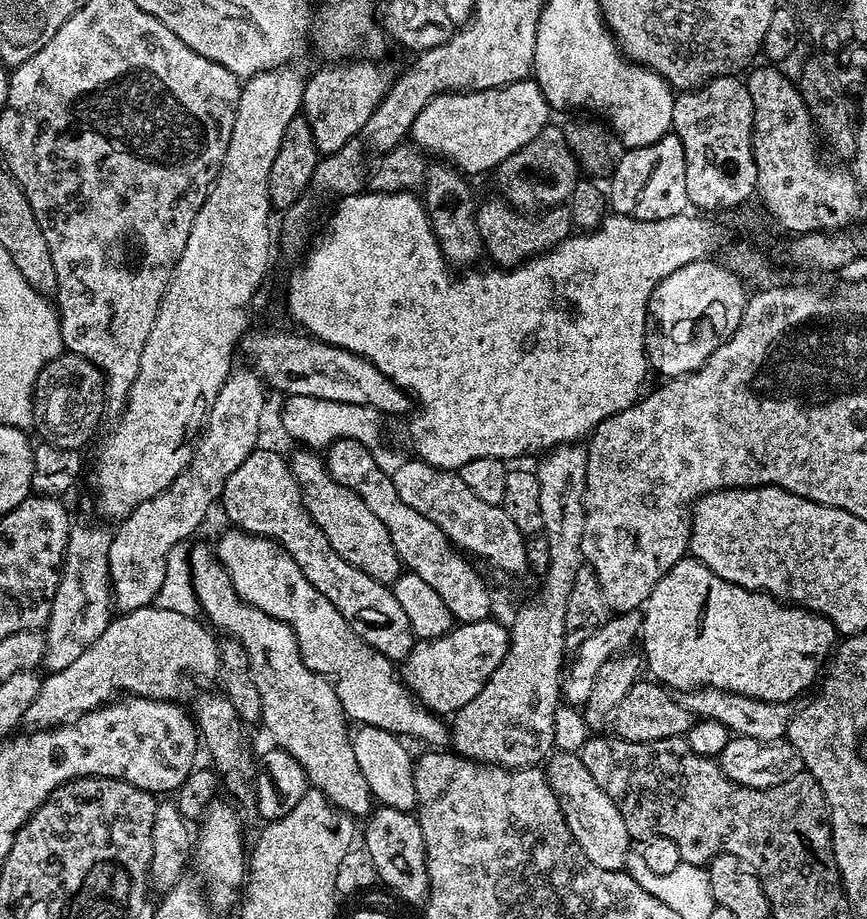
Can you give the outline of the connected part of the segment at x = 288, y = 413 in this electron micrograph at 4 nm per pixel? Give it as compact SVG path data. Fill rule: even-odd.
M289 396L283 401L284 409L280 412L280 424L284 432L292 440L297 440L297 445L308 450L326 450L335 440L356 440L369 450L376 450L380 444L380 420L381 413L367 404L351 404L350 402L330 402L322 398L310 398L309 396Z

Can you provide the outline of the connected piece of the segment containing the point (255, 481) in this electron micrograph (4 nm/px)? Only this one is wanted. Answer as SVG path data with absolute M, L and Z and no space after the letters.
M257 447L246 462L242 462L242 466L226 478L219 503L224 504L224 512L232 523L229 525L238 526L239 531L248 532L251 536L265 536L286 549L290 558L298 562L302 574L306 574L306 578L323 596L330 598L338 614L346 618L358 636L386 659L403 661L414 643L406 610L398 606L398 598L394 598L389 585L380 584L370 578L370 574L362 574L362 570L350 566L350 562L343 560L334 546L326 542L326 534L318 530L314 518L310 518L302 502L300 487L289 461L264 447Z

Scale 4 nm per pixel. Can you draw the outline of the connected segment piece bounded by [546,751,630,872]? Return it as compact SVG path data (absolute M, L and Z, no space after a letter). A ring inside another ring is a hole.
M575 751L558 752L547 761L546 775L553 794L560 800L560 809L572 839L582 854L594 862L594 866L602 866L602 870L621 871L630 851L630 837L618 806L614 806L610 794L606 794L606 790L590 778L590 770L582 766Z

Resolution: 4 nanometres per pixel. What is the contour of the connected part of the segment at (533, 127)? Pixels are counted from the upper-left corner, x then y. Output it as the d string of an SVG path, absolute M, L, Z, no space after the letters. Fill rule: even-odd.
M527 78L506 85L474 92L449 92L435 96L414 118L410 140L415 147L450 162L465 174L488 172L549 127L550 109L535 79Z

